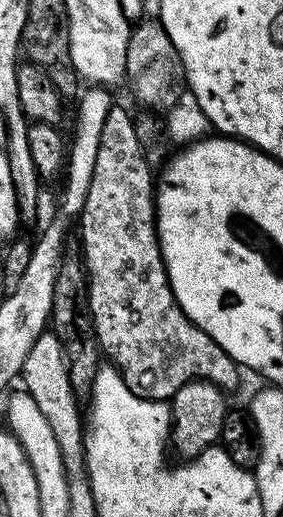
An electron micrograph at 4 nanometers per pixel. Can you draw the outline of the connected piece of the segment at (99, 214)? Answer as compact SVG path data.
M113 120L102 128L102 138L99 140L98 156L95 159L94 175L91 176L90 188L87 190L86 204L80 212L79 222L81 222L82 250L80 250L80 253L83 255L83 265L87 279L87 305L89 307L89 314L93 318L93 327L97 333L97 342L101 346L102 355L120 370L121 378L127 383L129 388L134 390L140 398L151 398L154 400L172 399L173 393L179 388L183 388L183 384L198 380L213 382L215 385L220 386L222 390L232 392L237 386L237 373L239 373L237 363L233 361L231 355L223 352L223 348L219 348L219 344L215 344L215 340L211 340L211 336L207 336L207 332L199 329L199 327L182 312L180 304L178 304L173 295L173 289L169 283L169 274L165 270L165 261L161 255L161 245L157 242L155 174L150 167L149 161L145 158L145 153L139 144L132 121L115 122L115 120Z

